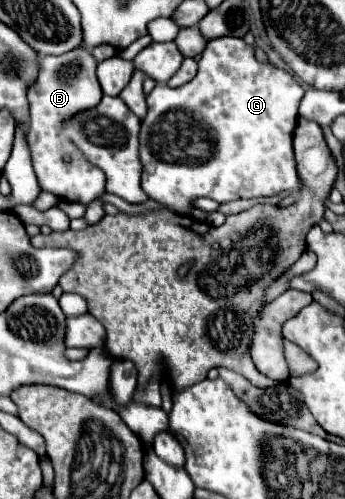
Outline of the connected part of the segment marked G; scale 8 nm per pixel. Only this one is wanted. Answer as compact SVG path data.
M218 37L208 41L198 63L198 75L176 89L158 83L148 95L148 115L140 131L140 161L144 165L142 189L150 199L170 205L188 215L192 199L210 197L218 203L234 199L278 195L282 191L300 191L292 133L298 119L298 105L304 95L298 79L272 63L260 63L254 47L240 37Z

